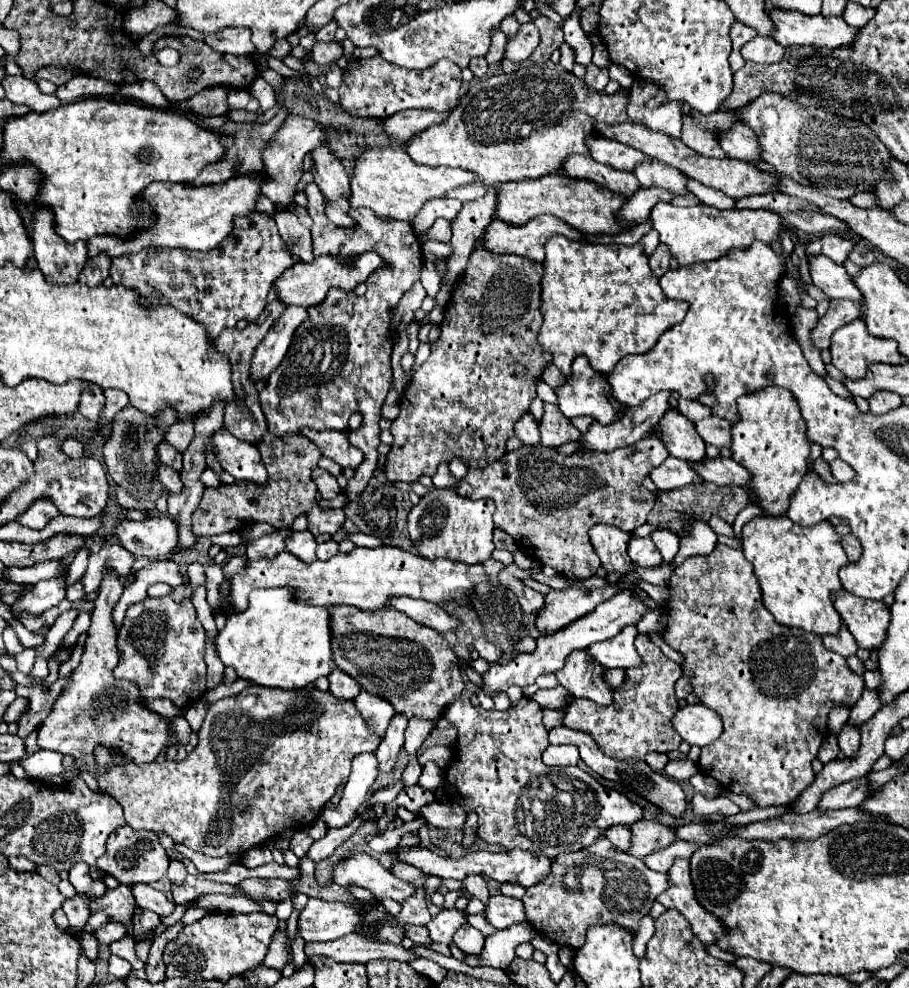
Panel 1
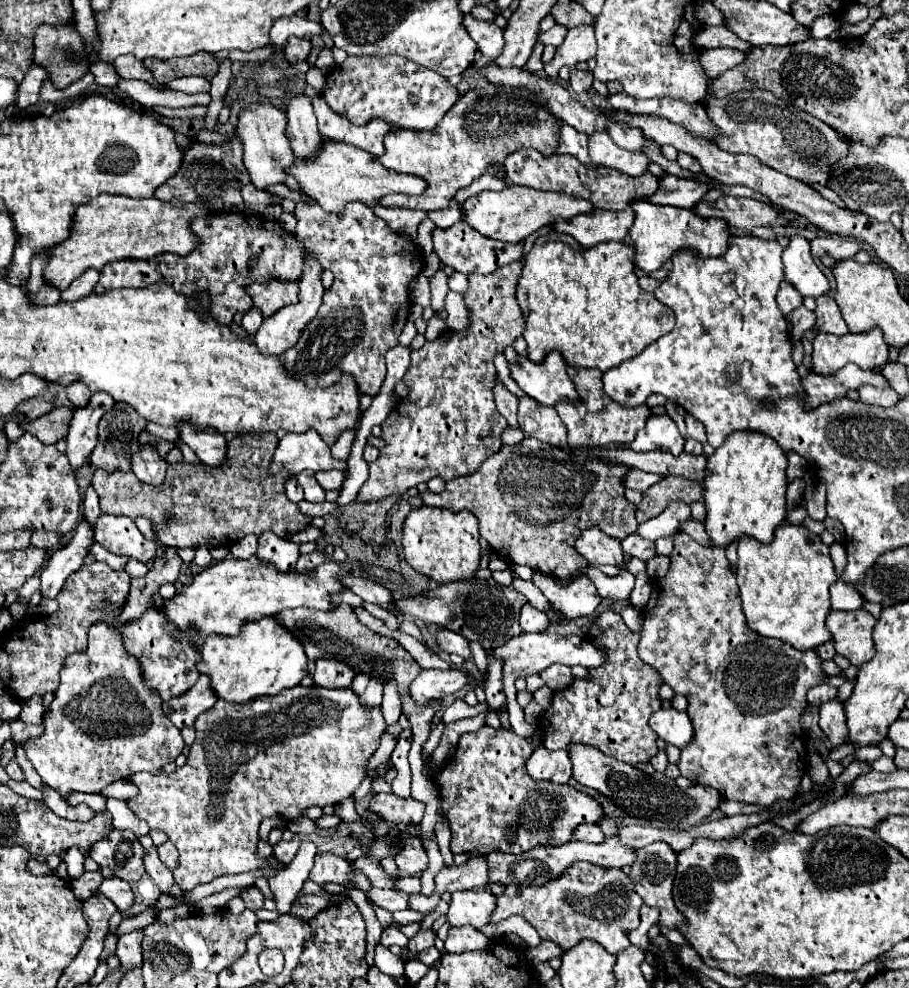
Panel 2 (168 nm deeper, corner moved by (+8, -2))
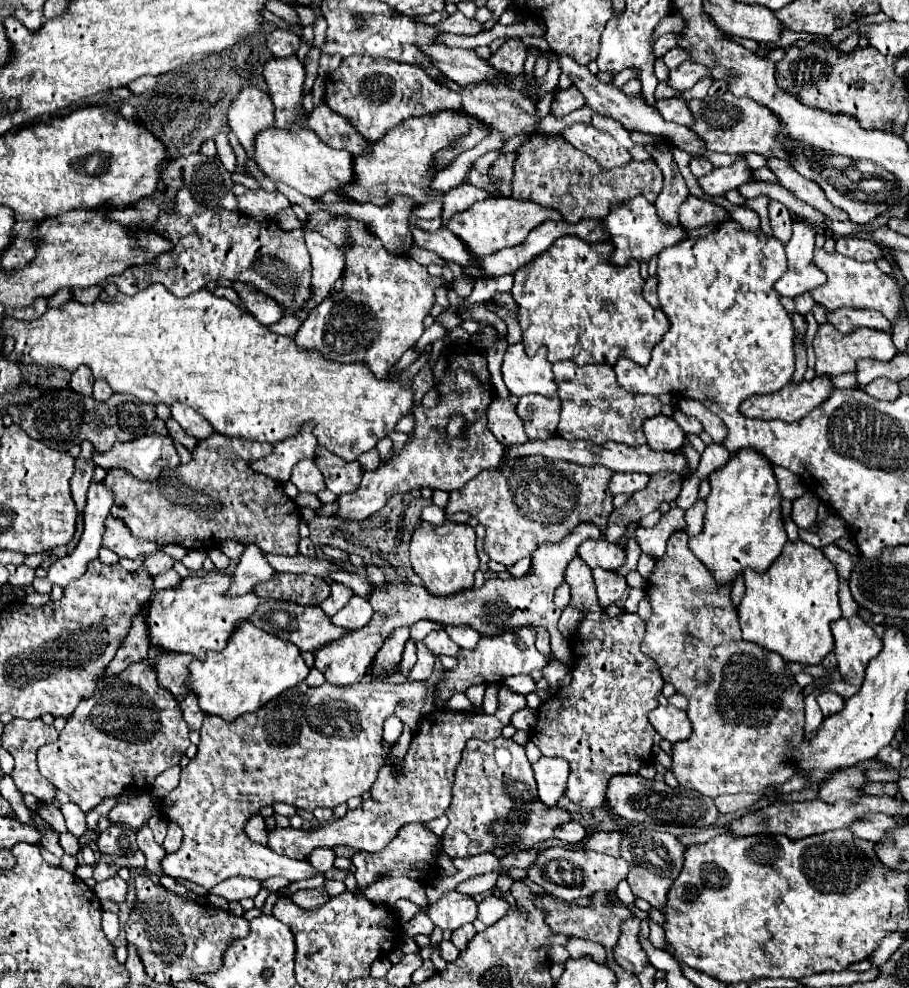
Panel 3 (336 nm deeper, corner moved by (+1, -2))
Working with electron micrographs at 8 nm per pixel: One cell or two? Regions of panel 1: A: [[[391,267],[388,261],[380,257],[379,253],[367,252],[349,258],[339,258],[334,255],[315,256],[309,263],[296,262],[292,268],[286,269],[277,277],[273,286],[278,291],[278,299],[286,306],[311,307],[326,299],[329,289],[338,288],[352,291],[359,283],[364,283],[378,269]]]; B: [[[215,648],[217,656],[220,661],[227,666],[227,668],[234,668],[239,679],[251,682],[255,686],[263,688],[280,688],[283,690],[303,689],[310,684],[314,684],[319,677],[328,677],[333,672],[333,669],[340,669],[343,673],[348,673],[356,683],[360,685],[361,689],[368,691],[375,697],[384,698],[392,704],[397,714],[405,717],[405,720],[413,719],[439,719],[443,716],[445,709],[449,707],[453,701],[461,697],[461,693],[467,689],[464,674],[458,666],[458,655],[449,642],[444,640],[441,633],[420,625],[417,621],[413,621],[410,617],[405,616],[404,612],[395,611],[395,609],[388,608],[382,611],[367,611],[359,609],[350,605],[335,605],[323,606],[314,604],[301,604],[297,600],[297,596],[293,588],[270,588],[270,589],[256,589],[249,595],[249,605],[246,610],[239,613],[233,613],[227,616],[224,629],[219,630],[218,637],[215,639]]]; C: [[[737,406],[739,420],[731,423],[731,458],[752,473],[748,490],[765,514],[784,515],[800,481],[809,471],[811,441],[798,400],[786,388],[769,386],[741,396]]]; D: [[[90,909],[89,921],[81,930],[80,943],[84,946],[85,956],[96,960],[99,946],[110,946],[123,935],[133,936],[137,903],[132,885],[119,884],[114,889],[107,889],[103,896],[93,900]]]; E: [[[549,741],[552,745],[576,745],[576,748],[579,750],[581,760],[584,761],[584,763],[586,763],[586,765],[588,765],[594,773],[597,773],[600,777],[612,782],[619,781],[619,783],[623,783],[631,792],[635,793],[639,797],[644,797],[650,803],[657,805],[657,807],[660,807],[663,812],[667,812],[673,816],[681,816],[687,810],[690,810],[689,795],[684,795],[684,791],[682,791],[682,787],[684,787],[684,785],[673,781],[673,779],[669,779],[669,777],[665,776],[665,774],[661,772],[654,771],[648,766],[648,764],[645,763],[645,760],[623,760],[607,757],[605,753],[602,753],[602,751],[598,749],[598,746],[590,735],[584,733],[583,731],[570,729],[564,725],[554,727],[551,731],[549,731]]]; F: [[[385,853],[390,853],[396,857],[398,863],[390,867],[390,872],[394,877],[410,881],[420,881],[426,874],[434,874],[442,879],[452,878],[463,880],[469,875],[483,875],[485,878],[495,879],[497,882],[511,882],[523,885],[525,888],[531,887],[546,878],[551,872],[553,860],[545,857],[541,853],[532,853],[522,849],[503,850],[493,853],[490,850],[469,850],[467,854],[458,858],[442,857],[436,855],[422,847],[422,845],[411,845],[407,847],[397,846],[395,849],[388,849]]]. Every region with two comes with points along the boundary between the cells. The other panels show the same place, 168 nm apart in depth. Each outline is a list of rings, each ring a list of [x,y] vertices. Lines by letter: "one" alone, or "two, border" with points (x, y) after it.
A: one
B: two, border (331, 606), (329, 610), (331, 616), (331, 651), (335, 667)
C: one
D: two, border (124, 934), (124, 927), (119, 922), (107, 922), (92, 934), (99, 945)
E: one
F: two, border (398, 863), (415, 865), (425, 874)

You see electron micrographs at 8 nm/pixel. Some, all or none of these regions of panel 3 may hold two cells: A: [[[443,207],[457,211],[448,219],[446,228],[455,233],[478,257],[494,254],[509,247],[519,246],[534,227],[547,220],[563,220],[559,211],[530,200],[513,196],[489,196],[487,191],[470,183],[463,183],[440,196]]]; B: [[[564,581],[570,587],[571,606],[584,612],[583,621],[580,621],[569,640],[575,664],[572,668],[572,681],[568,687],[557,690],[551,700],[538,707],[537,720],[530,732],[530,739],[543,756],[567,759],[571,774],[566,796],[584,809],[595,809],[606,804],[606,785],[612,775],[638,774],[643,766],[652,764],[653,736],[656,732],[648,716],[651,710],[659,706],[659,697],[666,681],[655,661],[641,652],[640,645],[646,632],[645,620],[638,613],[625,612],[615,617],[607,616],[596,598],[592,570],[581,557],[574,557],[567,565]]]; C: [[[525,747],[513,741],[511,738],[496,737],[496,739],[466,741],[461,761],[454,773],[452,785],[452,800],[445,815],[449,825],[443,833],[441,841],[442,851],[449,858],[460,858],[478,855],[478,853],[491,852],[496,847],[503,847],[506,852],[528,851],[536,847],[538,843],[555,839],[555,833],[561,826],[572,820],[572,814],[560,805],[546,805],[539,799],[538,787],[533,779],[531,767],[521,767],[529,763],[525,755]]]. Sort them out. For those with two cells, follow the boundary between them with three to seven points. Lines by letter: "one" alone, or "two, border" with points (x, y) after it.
A: two, border (489, 197), (474, 202), (465, 210), (457, 213)
B: one
C: one

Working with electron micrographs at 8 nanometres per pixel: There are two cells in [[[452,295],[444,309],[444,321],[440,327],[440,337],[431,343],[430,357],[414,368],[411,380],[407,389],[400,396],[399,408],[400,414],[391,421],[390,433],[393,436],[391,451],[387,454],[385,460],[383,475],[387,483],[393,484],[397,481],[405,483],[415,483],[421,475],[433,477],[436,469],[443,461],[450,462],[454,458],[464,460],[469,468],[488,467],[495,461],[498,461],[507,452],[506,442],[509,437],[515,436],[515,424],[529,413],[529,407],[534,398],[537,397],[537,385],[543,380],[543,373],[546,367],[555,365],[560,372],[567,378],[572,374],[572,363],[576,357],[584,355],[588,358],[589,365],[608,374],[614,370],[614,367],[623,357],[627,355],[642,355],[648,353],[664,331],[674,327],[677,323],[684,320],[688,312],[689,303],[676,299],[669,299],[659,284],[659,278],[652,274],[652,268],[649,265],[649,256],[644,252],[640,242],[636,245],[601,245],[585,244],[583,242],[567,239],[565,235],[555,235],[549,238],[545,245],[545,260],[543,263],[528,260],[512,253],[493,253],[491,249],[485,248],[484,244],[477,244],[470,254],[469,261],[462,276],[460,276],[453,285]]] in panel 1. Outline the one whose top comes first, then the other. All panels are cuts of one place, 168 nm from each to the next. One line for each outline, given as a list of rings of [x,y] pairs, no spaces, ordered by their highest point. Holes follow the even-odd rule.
[[[565,235],[549,238],[545,245],[543,262],[541,313],[543,323],[538,333],[538,343],[552,354],[553,365],[567,378],[572,374],[572,363],[584,355],[589,365],[608,374],[623,357],[648,353],[664,331],[684,320],[689,303],[669,299],[659,284],[659,278],[652,274],[649,256],[640,242],[636,245],[585,244],[567,239]]]
[[[477,244],[470,254],[469,261],[462,276],[460,276],[452,289],[452,295],[444,309],[444,321],[440,327],[440,337],[431,343],[430,357],[414,368],[411,380],[407,389],[400,396],[399,408],[400,414],[391,421],[390,433],[393,436],[393,443],[391,443],[391,451],[387,454],[385,460],[383,475],[387,483],[393,484],[397,481],[404,481],[405,483],[415,483],[421,475],[428,475],[433,477],[436,469],[443,461],[450,462],[454,458],[464,460],[469,468],[484,468],[488,467],[495,461],[498,461],[507,452],[506,442],[509,437],[515,436],[515,424],[529,413],[529,407],[534,398],[537,397],[537,385],[539,381],[543,380],[543,373],[546,367],[553,364],[552,354],[546,352],[544,348],[538,343],[538,333],[540,332],[543,323],[543,316],[541,313],[542,302],[542,281],[544,276],[543,263],[528,260],[527,257],[522,257],[518,254],[512,253],[493,253],[491,249],[485,248],[484,244]]]

